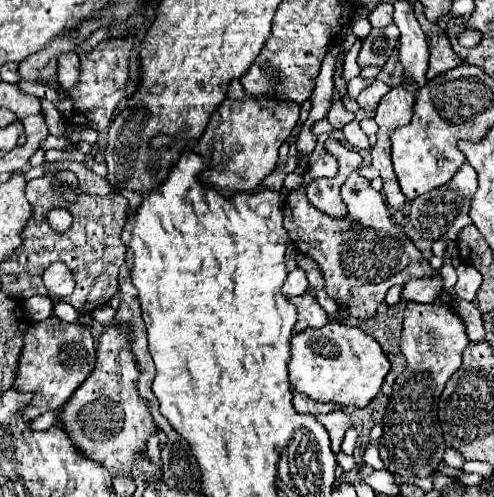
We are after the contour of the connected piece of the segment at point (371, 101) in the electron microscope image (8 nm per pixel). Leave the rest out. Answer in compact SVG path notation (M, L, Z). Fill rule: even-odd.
M375 80L369 88L365 88L359 96L357 96L357 104L363 108L363 110L375 110L379 100L389 92L389 86L381 80Z

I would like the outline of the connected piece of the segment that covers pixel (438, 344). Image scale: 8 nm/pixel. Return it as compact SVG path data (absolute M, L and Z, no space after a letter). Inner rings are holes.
M413 302L405 306L401 352L407 358L407 368L395 380L395 390L389 396L389 406L383 416L383 434L377 448L381 460L389 462L389 466L399 464L397 456L403 456L407 478L431 476L443 460L445 442L437 420L437 404L445 382L461 366L461 356L467 344L469 338L465 326L453 308L437 302Z

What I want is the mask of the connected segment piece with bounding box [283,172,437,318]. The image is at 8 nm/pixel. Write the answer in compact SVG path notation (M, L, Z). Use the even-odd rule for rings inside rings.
M359 172L349 174L341 193L349 208L349 216L333 220L309 204L303 188L289 192L283 206L283 226L293 244L319 264L327 282L325 290L329 298L343 302L355 318L373 318L391 286L405 284L413 278L429 278L437 272L393 222L383 196L373 190L369 182L359 176ZM355 188L359 190L357 194L353 192Z

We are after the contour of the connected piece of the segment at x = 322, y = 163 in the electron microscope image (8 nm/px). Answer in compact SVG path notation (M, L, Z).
M321 134L317 138L317 146L309 158L309 168L303 176L303 186L307 186L315 178L331 178L339 170L337 160L325 152L325 140L327 140L327 134Z

